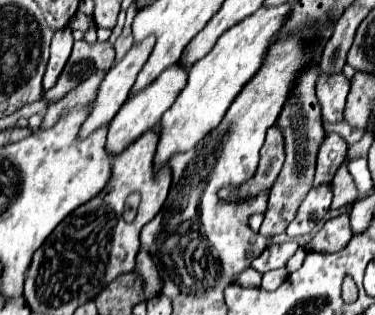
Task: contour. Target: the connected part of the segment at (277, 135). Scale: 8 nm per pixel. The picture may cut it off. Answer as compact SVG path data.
M273 125L267 131L265 145L261 147L261 159L255 175L239 187L239 201L245 201L251 195L261 195L263 191L269 191L283 167L285 161L285 141L283 133L277 125Z

